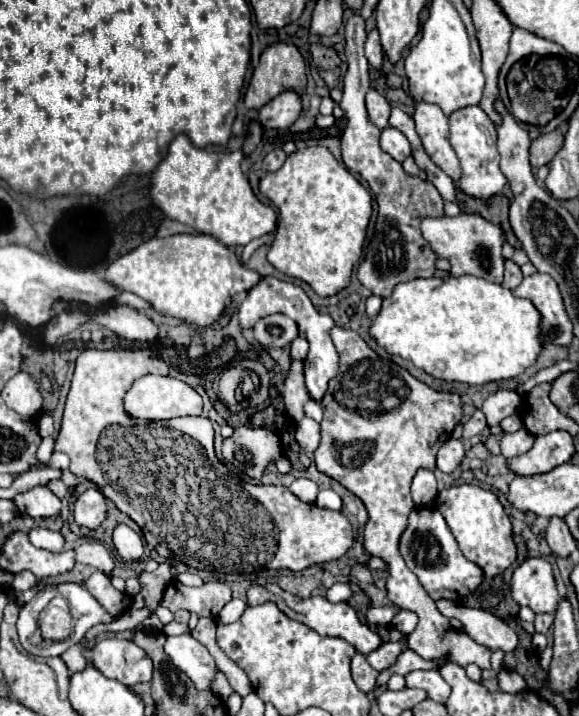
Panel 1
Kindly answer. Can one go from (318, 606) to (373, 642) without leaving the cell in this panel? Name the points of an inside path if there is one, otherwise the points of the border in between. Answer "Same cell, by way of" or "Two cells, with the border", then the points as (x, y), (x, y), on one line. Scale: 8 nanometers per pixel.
Same cell, by way of (321, 614), (363, 631)

